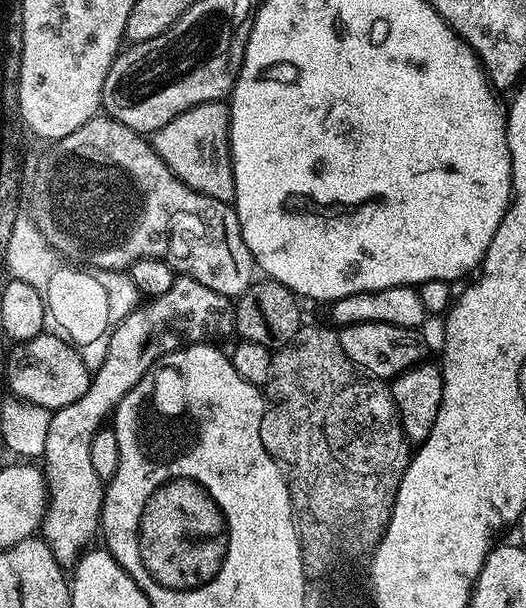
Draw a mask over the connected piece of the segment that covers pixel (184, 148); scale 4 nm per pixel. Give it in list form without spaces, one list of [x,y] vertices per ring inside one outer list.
[[[223,101],[203,102],[178,116],[174,116],[174,120],[170,120],[170,124],[162,124],[162,128],[158,128],[151,135],[150,143],[156,150],[156,155],[168,165],[170,172],[174,172],[174,176],[178,180],[182,180],[182,184],[186,184],[194,192],[205,194],[219,202],[232,204],[236,201],[236,189],[234,188],[232,147],[228,141],[229,129],[229,107]]]

